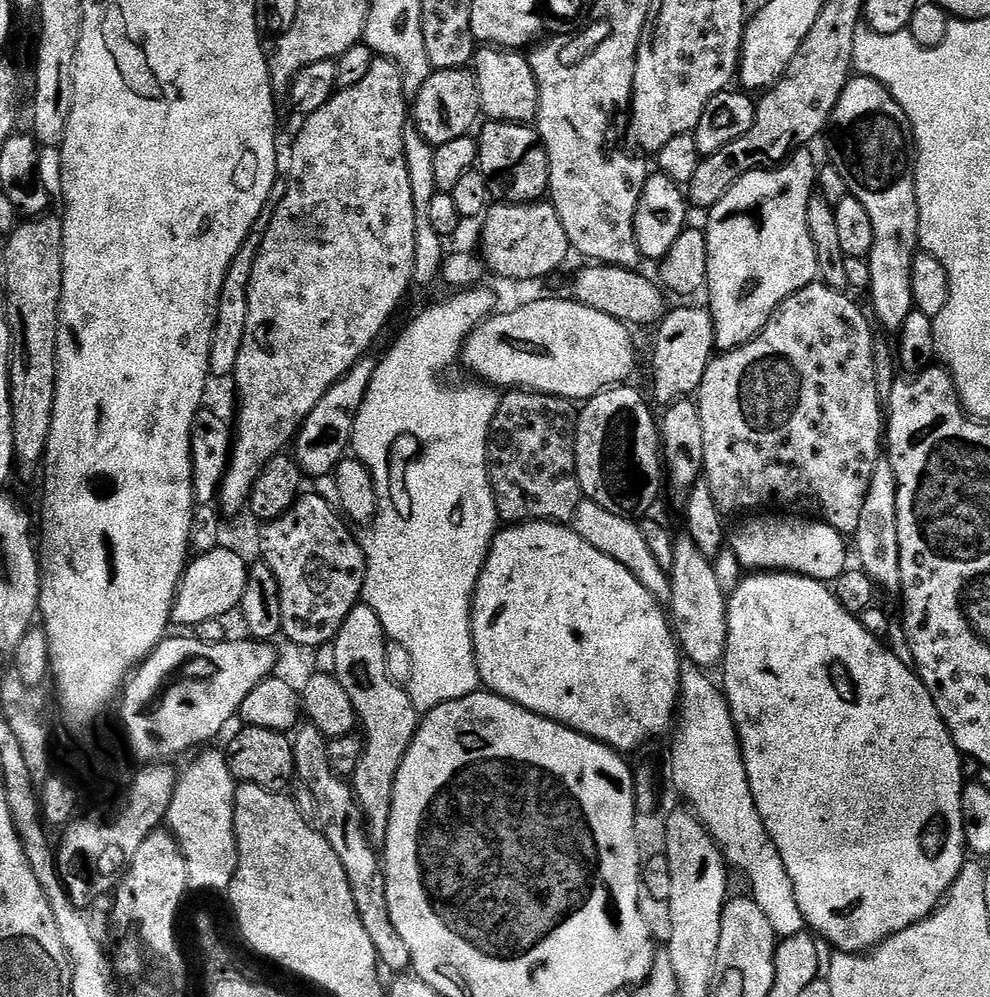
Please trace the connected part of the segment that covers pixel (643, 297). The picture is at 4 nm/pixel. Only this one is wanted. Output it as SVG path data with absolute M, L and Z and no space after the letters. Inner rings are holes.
M593 263L584 266L580 273L572 280L571 299L580 304L590 306L594 310L602 310L602 314L610 314L615 320L623 324L659 325L669 311L670 304L664 301L666 292L655 279L647 280L636 268L619 268L613 264Z

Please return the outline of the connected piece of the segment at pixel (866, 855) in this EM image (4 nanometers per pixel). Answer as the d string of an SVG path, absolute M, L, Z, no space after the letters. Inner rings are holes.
M760 570L745 575L728 596L728 645L722 665L722 691L740 739L752 797L764 829L786 866L786 874L790 874L794 898L798 898L798 910L802 910L805 925L825 941L828 939L833 949L842 952L867 952L929 916L954 886L966 863L964 852L969 851L962 753L924 681L884 644L887 643L881 637L866 631L859 619L840 605L835 591L822 580L797 576L795 572Z

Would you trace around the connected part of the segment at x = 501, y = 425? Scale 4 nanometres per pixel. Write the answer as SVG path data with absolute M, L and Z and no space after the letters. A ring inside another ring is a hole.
M508 390L503 393L498 414L492 423L490 475L496 493L498 516L505 525L524 524L527 520L568 522L575 517L582 499L576 473L576 426L578 408L561 396L531 390Z

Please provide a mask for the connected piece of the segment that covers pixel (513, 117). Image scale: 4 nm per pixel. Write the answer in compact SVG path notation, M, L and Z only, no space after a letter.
M484 46L474 57L480 105L489 121L531 125L540 114L540 86L531 59L523 51L499 46Z

